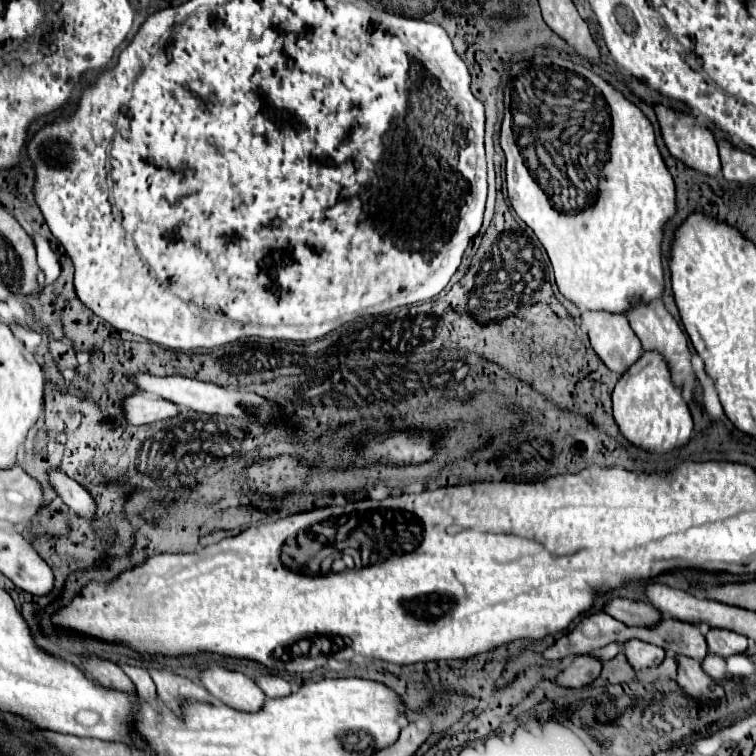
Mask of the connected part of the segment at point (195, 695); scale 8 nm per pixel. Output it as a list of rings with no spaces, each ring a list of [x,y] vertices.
[[[149,669],[149,673],[157,685],[159,697],[167,705],[171,705],[173,711],[179,709],[183,699],[197,699],[197,701],[213,703],[213,695],[203,685],[193,683],[187,677],[179,677],[179,675],[173,675],[169,671],[159,671],[159,669]]]

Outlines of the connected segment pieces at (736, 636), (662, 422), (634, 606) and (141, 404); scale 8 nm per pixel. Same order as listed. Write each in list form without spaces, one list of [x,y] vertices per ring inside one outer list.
[[[711,627],[705,635],[707,645],[711,651],[723,655],[723,657],[731,657],[735,653],[743,653],[747,649],[747,637],[729,629],[717,629]]]
[[[645,351],[643,357],[619,379],[613,391],[613,417],[621,435],[647,453],[667,453],[689,443],[693,421],[681,391],[671,383],[669,367],[659,353]]]
[[[623,597],[609,599],[609,603],[603,607],[603,611],[629,627],[633,627],[633,625],[647,627],[647,625],[657,623],[661,617],[661,613],[657,609],[653,609],[649,603],[631,601],[631,599],[623,599]]]
[[[137,393],[125,399],[125,419],[129,425],[149,425],[155,421],[173,419],[179,413],[181,409],[175,407],[175,403],[163,401],[161,397]]]

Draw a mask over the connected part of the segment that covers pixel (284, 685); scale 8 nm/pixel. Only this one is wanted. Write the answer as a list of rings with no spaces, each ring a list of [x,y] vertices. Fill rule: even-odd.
[[[261,675],[255,679],[255,683],[267,697],[285,697],[291,693],[289,683],[277,675]]]

